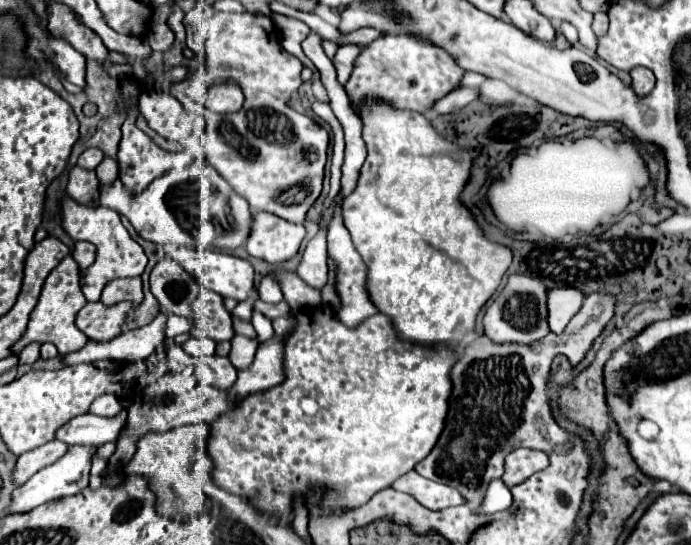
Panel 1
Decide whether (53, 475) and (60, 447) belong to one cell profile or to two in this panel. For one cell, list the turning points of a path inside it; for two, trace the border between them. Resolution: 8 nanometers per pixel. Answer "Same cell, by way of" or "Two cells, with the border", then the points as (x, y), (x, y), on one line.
Two cells, with the border (15, 487), (23, 486), (34, 474), (57, 462), (68, 451), (68, 445)

